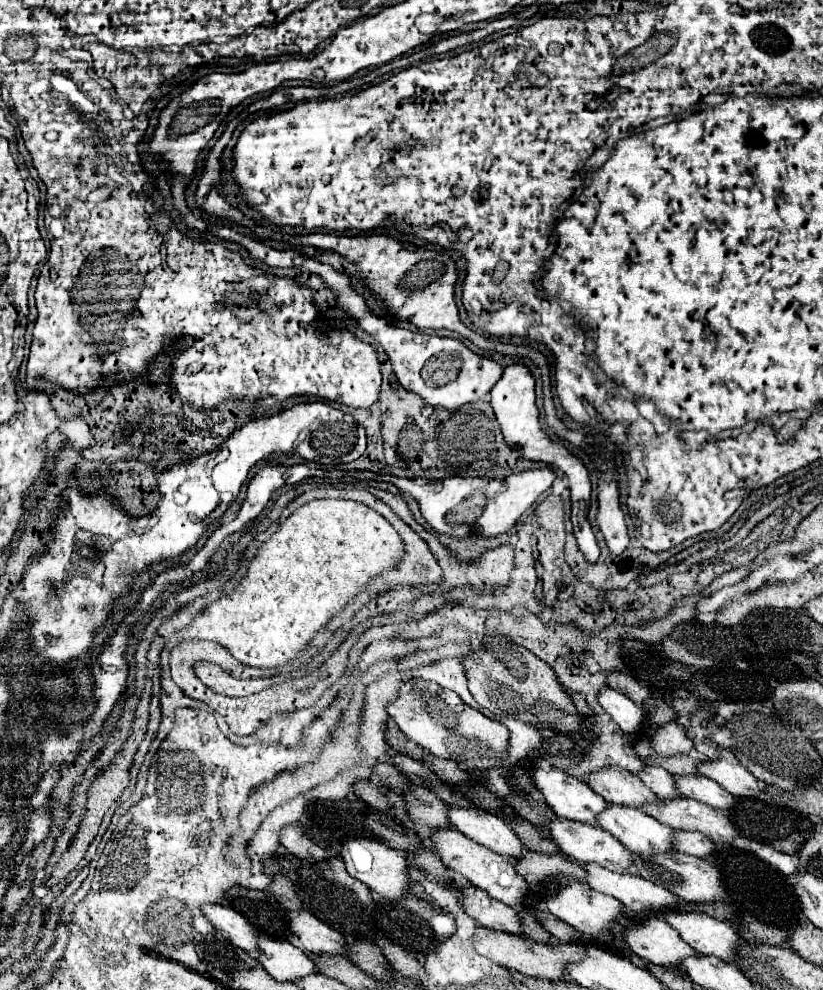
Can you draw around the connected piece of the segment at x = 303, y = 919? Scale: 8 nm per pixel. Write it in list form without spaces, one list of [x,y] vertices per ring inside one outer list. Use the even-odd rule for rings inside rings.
[[[293,911],[289,919],[291,933],[299,937],[305,951],[309,953],[327,953],[327,955],[345,955],[345,941],[341,935],[321,923],[315,915],[307,911]]]

